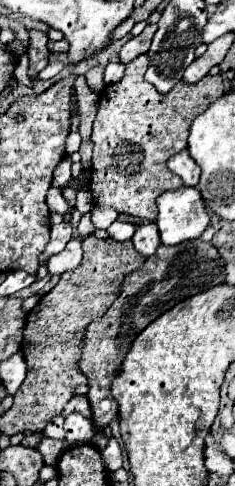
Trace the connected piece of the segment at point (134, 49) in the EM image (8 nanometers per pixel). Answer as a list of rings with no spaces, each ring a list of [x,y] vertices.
[[[148,24],[144,28],[144,32],[132,40],[128,40],[122,48],[120,48],[120,62],[130,62],[132,58],[136,58],[138,54],[144,54],[148,52],[148,46],[150,46],[150,40],[152,40],[152,34],[156,32],[156,24]]]

